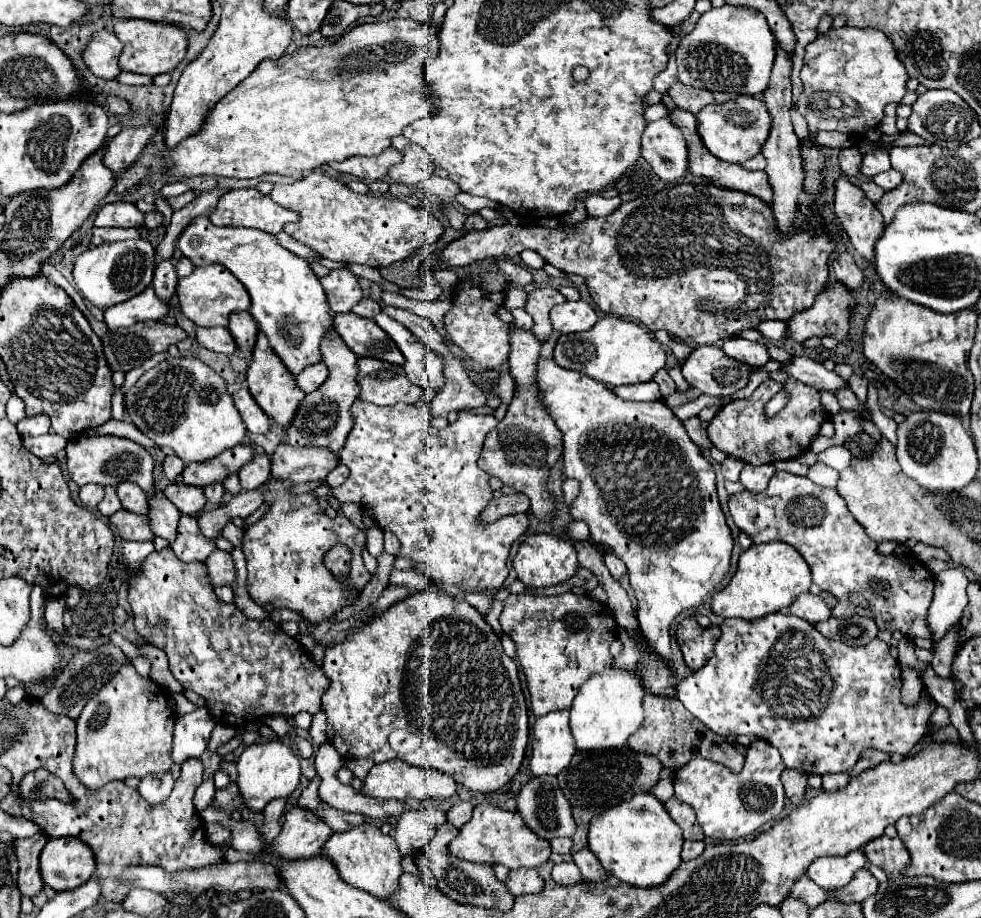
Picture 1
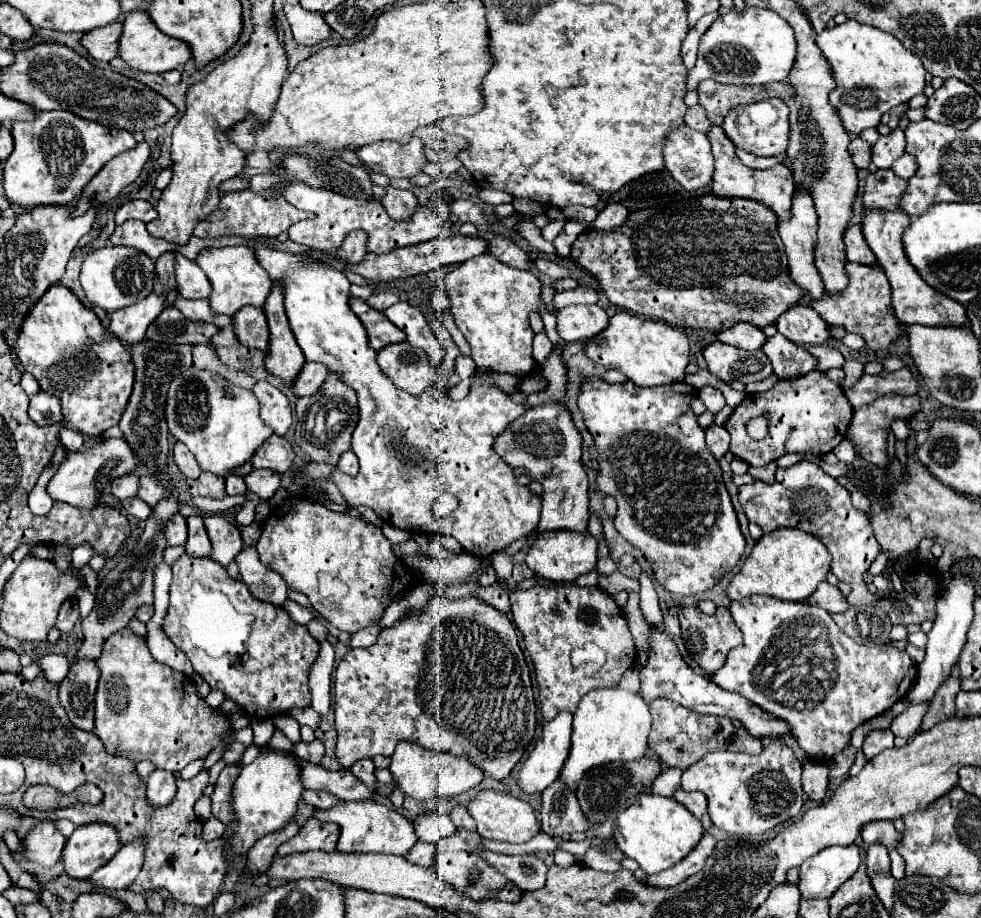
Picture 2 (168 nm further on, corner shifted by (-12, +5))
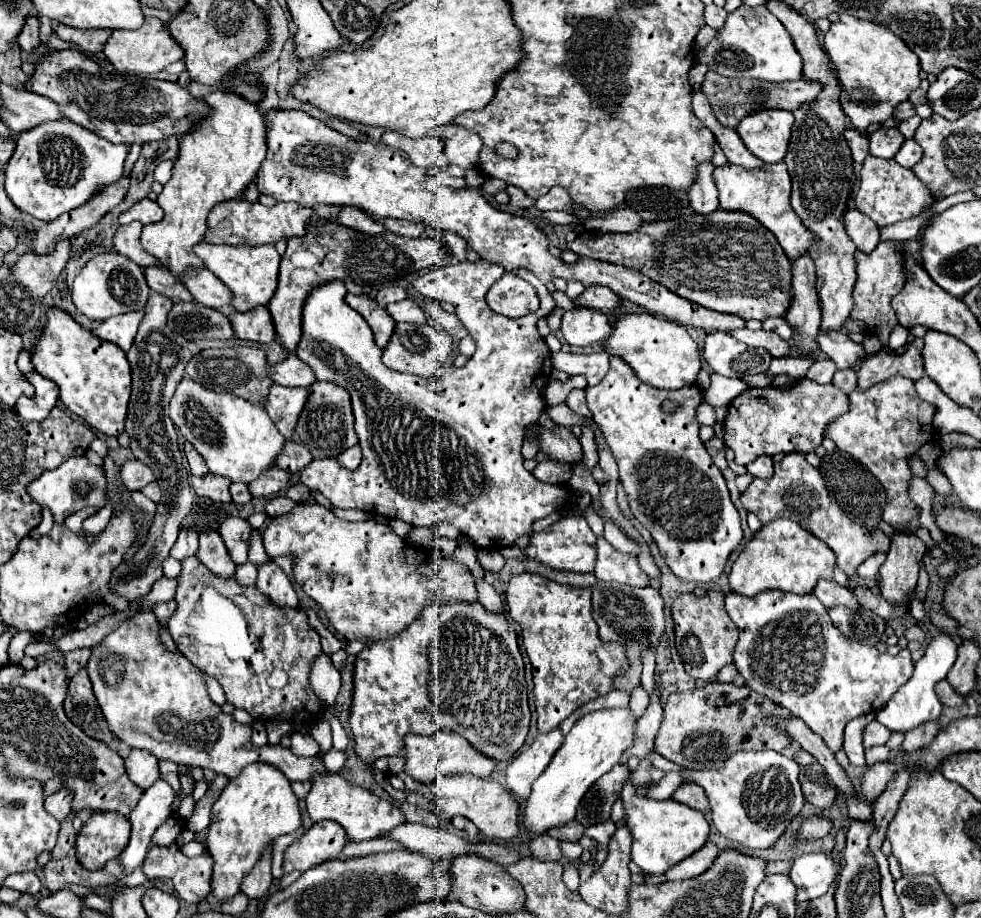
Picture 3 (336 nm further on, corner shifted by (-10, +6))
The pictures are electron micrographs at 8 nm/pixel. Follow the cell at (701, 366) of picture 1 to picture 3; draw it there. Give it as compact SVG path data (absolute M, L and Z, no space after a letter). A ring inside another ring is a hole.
M714 332L706 336L704 360L722 376L742 378L752 370L756 370L756 374L764 374L772 356L768 356L762 348L750 348L736 342L736 338L726 332Z

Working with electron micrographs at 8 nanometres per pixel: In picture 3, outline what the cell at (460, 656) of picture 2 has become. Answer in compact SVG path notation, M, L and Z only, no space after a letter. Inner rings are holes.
M456 602L456 604L428 604L420 618L412 622L412 626L404 628L396 638L386 640L386 642L370 642L358 656L356 656L356 668L354 668L354 702L350 710L350 726L356 738L356 754L366 760L374 762L376 758L382 756L394 756L400 754L404 748L404 736L406 734L426 734L432 736L438 730L452 730L460 736L464 736L476 750L484 752L488 758L494 758L496 762L508 762L512 760L514 752L524 744L526 734L528 734L528 724L530 724L530 710L528 710L528 696L526 696L526 680L524 680L524 662L520 656L520 648L516 646L516 630L510 620L504 616L488 612L482 604L466 604L466 602Z

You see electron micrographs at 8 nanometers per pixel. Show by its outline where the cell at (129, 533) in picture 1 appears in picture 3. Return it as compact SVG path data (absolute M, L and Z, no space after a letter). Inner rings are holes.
M180 530L170 556L176 560L184 560L188 556L196 556L196 552L198 552L198 534L192 534L190 530Z

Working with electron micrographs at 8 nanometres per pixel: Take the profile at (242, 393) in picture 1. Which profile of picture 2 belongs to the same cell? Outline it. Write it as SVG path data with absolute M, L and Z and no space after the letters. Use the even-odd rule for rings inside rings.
M256 381L256 385L252 387L252 393L260 401L262 421L276 435L286 435L288 427L292 425L292 409L286 395L268 381Z

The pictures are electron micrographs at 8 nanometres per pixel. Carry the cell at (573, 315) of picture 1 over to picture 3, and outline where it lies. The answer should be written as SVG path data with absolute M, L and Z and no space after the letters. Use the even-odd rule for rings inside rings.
M590 308L568 310L562 316L560 332L570 346L590 346L610 336L608 316Z

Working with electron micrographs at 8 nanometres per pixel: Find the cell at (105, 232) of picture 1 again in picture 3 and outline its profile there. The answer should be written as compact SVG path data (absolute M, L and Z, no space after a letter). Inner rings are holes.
M132 222L128 226L120 226L116 230L114 236L114 248L118 254L134 260L140 266L158 266L156 258L152 258L148 252L142 250L140 246L140 232L142 232L142 224L140 222Z

